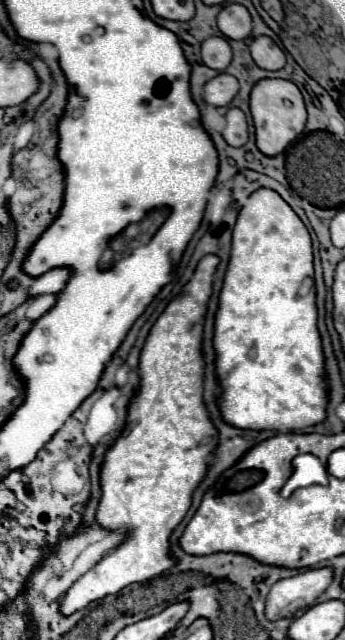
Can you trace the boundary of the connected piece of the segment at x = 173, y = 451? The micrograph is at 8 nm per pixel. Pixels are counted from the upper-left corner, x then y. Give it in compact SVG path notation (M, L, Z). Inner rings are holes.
M205 256L181 294L153 324L139 358L141 386L131 398L127 424L121 436L107 448L101 466L101 500L97 524L103 530L125 528L125 540L85 572L61 598L59 612L71 616L87 604L121 592L133 582L145 582L163 574L171 564L169 536L191 506L191 494L207 472L207 456L217 446L217 430L203 404L203 316L211 296L211 280L219 264L217 256Z

